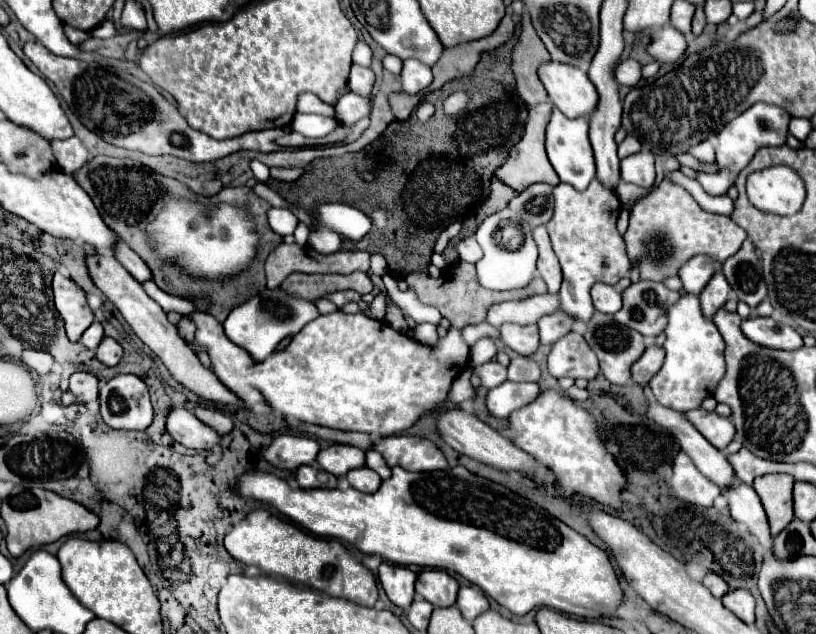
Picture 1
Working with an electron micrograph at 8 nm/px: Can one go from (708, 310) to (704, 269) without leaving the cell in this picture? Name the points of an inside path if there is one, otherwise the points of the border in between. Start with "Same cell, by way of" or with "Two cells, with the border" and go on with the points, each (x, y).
Two cells, with the border (699, 297), (699, 294), (701, 294), (701, 292), (705, 289), (705, 286), (707, 286), (707, 284), (711, 281), (711, 278), (713, 278), (718, 269)

